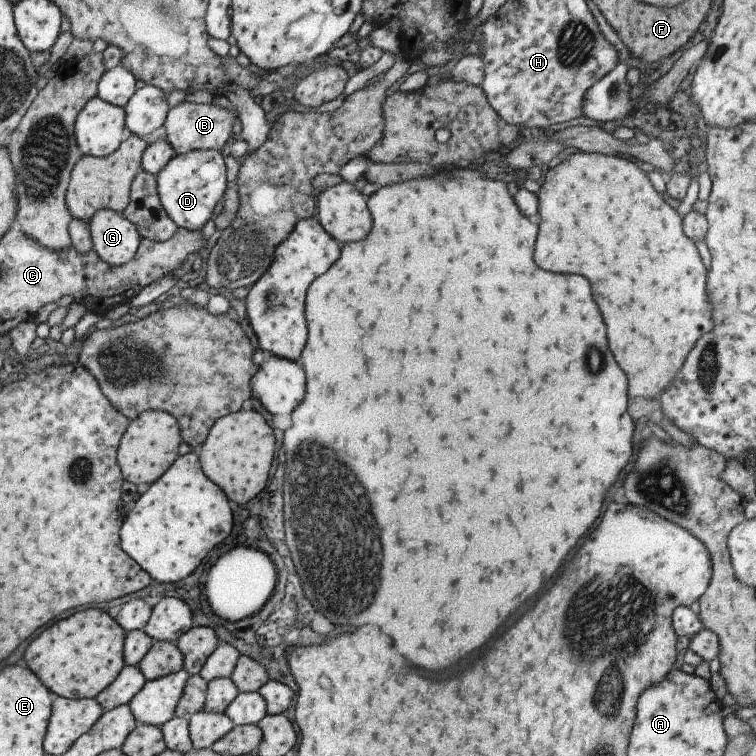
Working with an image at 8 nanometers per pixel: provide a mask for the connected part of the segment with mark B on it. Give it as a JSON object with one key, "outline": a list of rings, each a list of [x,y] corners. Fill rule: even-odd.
{"outline":[[[182,100],[174,107],[167,110],[163,130],[167,136],[170,148],[175,150],[175,155],[185,154],[191,150],[217,150],[220,151],[225,142],[228,142],[232,133],[232,125],[238,119],[238,113],[210,104],[197,104]]]}

